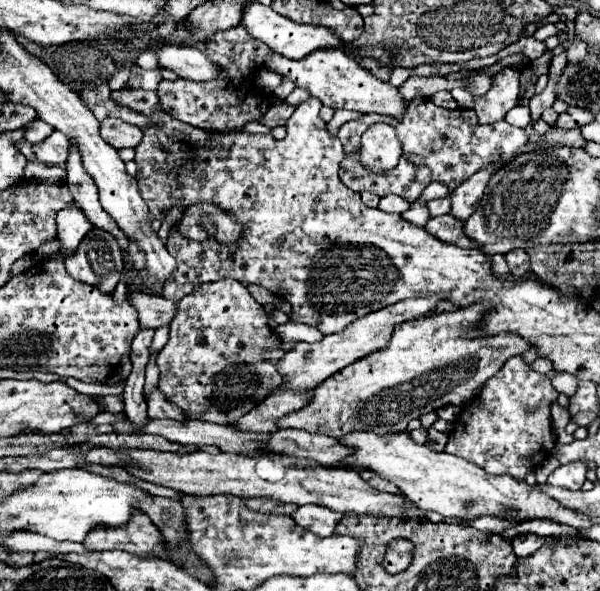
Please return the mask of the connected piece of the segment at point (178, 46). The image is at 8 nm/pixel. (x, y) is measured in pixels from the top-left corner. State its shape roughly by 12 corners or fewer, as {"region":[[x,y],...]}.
{"region":[[162,43],[158,65],[178,77],[208,81],[218,67],[198,47]]}

